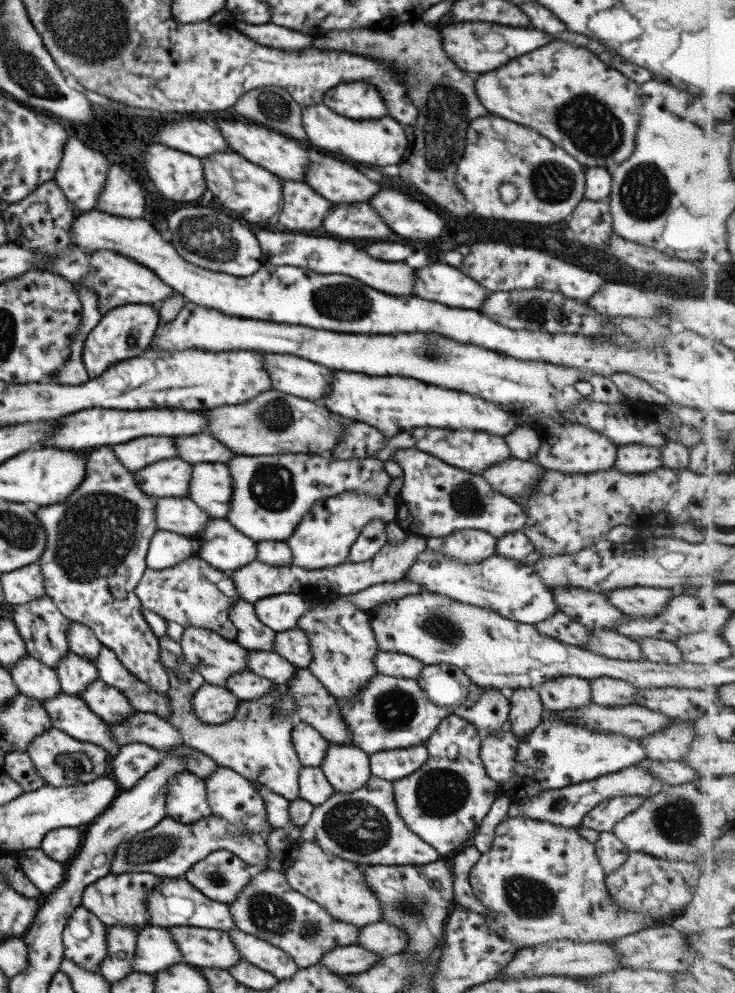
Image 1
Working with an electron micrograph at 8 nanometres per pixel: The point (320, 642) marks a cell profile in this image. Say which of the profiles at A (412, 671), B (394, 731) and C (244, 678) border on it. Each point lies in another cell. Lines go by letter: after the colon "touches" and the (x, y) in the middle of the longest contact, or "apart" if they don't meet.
A: touches (373, 663)
B: touches (357, 690)
C: apart

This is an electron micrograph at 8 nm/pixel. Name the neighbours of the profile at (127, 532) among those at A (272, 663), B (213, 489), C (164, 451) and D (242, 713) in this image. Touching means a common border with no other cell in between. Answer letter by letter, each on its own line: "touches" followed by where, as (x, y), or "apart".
A: apart
B: apart
C: touches (119, 461)
D: touches (162, 666)

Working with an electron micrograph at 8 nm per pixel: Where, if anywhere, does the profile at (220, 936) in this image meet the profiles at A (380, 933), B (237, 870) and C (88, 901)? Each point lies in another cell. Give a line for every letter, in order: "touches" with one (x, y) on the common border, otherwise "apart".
A: apart
B: apart
C: apart

